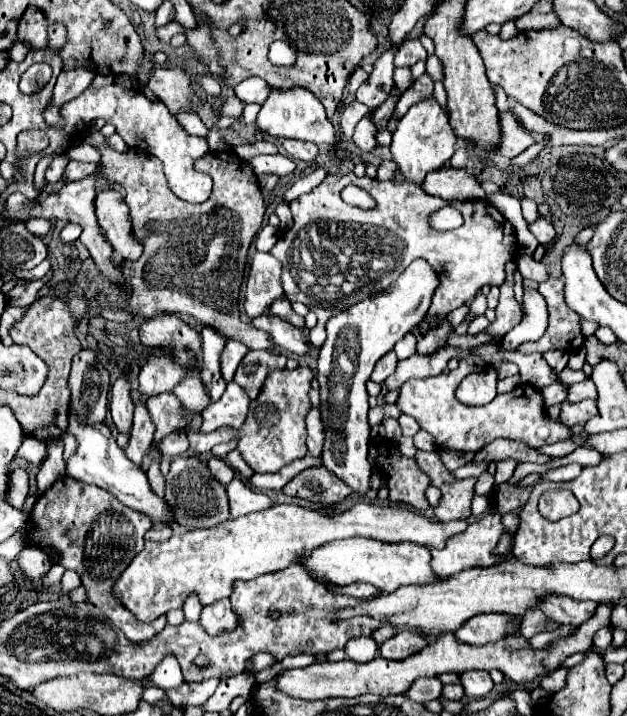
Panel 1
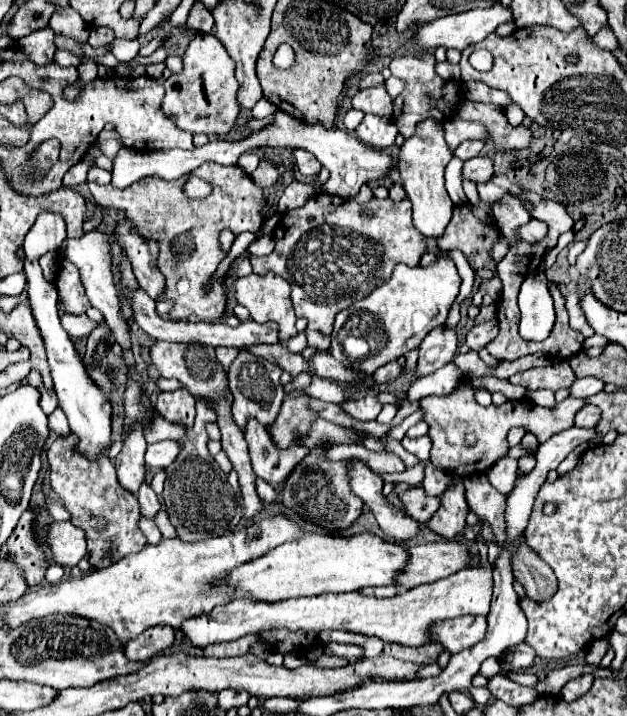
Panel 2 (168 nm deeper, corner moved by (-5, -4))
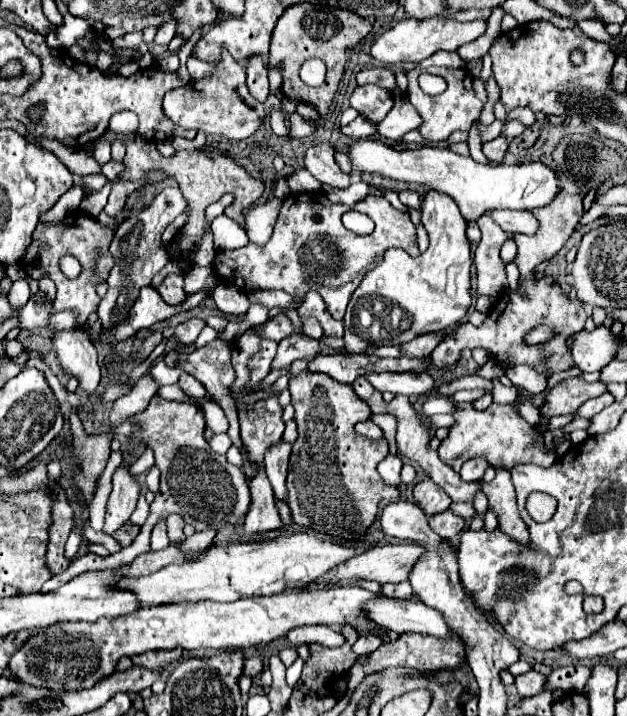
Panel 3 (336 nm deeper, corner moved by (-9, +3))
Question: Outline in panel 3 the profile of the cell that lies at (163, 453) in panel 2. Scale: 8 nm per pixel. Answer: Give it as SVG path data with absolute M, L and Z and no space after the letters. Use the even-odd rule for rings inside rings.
M148 446L148 448L144 450L144 454L132 464L132 472L140 474L140 472L146 472L148 468L152 468L152 466L154 466L154 452L152 452L152 448Z

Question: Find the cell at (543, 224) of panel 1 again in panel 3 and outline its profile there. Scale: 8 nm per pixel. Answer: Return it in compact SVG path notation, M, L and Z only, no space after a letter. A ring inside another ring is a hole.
M492 210L492 218L502 226L506 232L520 232L520 234L534 234L538 230L538 220L532 212L522 210Z

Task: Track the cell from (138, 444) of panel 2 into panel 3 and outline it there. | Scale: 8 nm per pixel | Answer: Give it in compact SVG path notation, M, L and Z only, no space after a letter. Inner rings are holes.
M118 466L112 476L112 494L106 504L106 524L104 532L112 534L124 522L130 520L138 496L140 496L140 480L128 470L128 466Z

